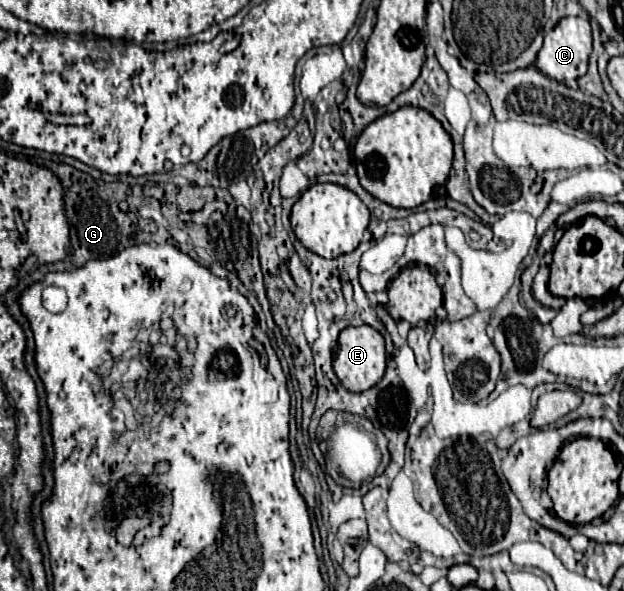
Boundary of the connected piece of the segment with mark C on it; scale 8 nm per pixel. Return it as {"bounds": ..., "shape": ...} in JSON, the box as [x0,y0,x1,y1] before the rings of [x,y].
{"bounds":[535,16,591,89],"shape":[[[565,16],[555,24],[553,30],[549,30],[545,34],[545,42],[543,42],[543,48],[537,54],[535,66],[545,76],[555,78],[557,82],[561,83],[564,80],[566,86],[577,89],[579,76],[583,76],[587,72],[589,52],[591,52],[591,26],[589,26],[589,20],[583,20],[583,18],[577,18],[577,16]]]}

